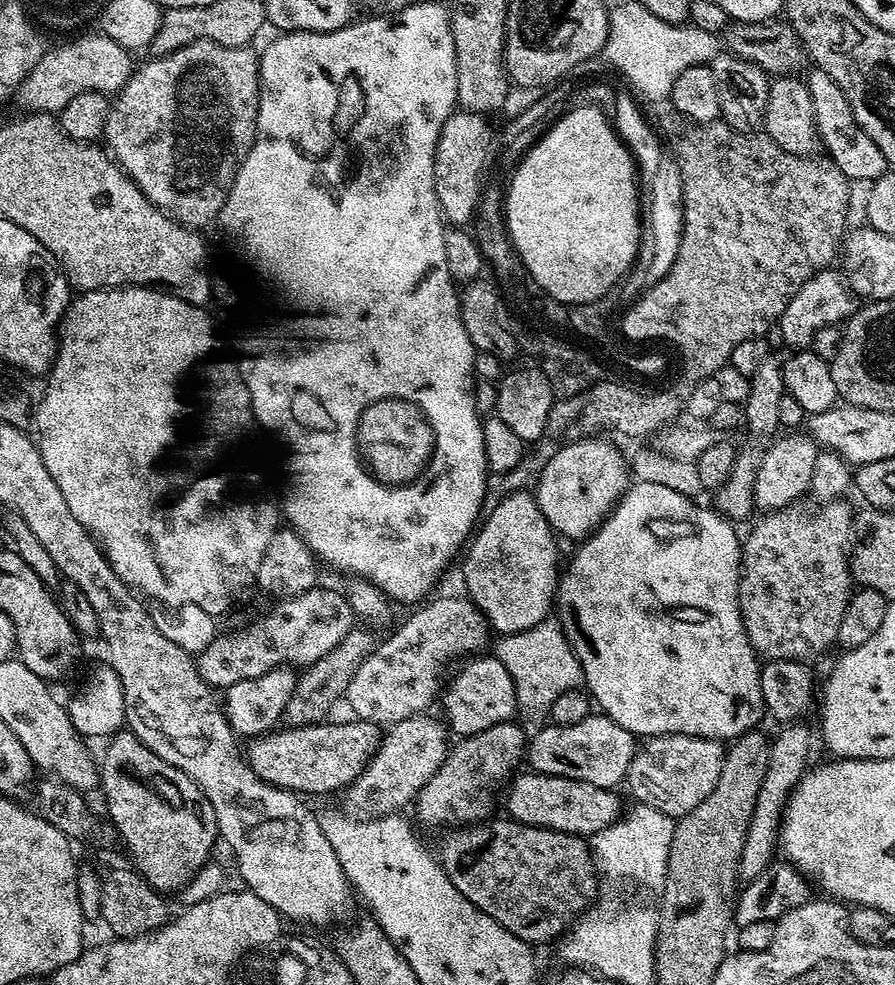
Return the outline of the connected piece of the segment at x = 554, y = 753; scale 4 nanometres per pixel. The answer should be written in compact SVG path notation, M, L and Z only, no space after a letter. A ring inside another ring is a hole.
M589 714L574 725L549 723L547 727L541 727L541 732L527 741L526 764L528 760L527 767L531 771L574 778L603 788L615 789L616 784L625 783L628 767L638 747L637 737L630 730L622 730L622 726L607 714Z

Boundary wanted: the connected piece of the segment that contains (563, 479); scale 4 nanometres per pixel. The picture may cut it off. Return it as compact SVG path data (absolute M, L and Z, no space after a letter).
M604 438L575 440L558 449L547 463L546 470L542 470L540 483L534 489L538 506L553 533L569 536L575 542L591 536L608 519L608 513L630 486L626 456L614 445L600 439Z

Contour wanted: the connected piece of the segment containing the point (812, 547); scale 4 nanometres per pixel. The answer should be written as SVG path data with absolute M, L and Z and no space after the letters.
M837 498L821 503L820 508L811 512L808 508L803 508L803 503L797 502L788 508L780 508L777 512L770 512L761 515L760 521L752 528L752 533L742 540L740 549L740 617L744 620L744 629L748 635L748 641L752 648L761 657L768 660L799 660L807 661L807 656L811 658L820 658L825 655L828 647L833 647L838 638L838 626L842 626L842 614L846 614L846 606L850 602L854 591L854 581L852 578L852 565L850 557L852 554L852 545L854 543L854 508L848 504L843 504L843 499Z

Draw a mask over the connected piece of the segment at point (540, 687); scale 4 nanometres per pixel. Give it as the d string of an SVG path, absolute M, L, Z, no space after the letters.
M546 617L530 629L501 635L497 640L493 643L492 652L513 678L518 716L525 725L539 725L539 720L549 715L551 706L562 694L577 691L584 684L580 659L570 646L557 617Z

